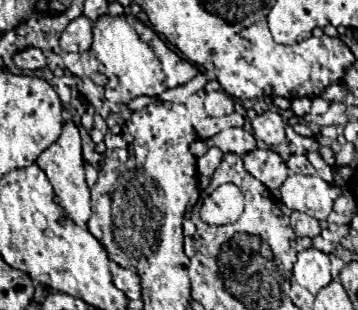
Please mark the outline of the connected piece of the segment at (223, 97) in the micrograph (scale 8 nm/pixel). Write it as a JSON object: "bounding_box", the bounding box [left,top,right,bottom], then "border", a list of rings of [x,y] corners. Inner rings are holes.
{"bounding_box":[204,91,232,117],"border":[[[212,91],[212,93],[206,93],[204,109],[210,117],[222,117],[222,115],[232,113],[232,103],[230,103],[230,97],[226,93]]]}

